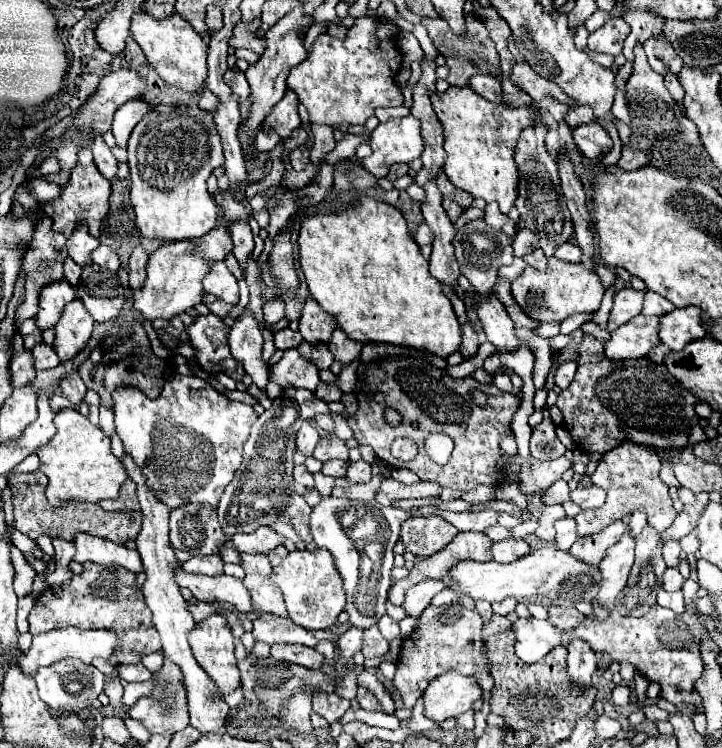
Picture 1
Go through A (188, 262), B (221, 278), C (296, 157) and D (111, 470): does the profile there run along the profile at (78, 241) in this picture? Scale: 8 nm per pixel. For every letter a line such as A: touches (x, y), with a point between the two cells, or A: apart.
A: apart
B: apart
C: apart
D: apart

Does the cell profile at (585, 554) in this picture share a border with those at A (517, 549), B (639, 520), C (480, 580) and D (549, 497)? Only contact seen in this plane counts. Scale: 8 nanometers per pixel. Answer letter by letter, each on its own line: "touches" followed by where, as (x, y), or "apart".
A: apart
B: touches (628, 522)
C: touches (581, 561)
D: apart

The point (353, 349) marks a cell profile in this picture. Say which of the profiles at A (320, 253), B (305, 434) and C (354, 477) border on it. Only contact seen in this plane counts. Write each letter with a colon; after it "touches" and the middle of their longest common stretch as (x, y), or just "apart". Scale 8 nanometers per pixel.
A: touches (348, 338)
B: apart
C: apart

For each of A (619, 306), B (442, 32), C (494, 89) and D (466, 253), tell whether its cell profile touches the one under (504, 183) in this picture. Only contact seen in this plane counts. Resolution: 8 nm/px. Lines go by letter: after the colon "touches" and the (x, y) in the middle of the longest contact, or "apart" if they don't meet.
A: apart
B: touches (459, 84)
C: touches (483, 97)
D: apart

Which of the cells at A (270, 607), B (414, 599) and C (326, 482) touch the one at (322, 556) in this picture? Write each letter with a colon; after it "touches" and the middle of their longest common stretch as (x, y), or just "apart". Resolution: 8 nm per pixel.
A: touches (279, 591)
B: apart
C: apart

